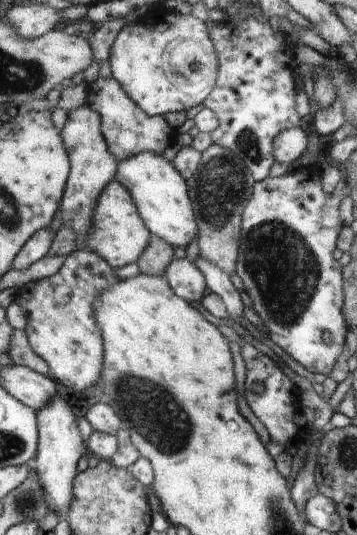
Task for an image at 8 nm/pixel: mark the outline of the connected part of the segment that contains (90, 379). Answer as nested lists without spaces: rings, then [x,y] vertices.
[[[77,248],[75,252],[67,256],[63,266],[53,276],[24,285],[16,291],[16,300],[27,318],[24,332],[32,350],[48,364],[49,374],[54,379],[68,388],[74,388],[76,392],[82,392],[88,386],[92,386],[101,375],[104,364],[103,336],[98,321],[95,319],[93,302],[105,288],[111,287],[119,280],[114,269],[103,257],[86,248]]]

